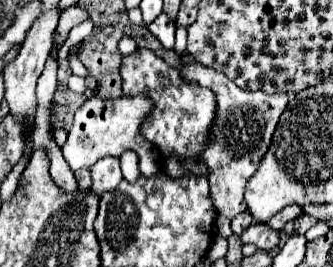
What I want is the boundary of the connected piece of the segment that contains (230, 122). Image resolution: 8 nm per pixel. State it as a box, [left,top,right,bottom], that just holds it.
[180,63,288,219]

